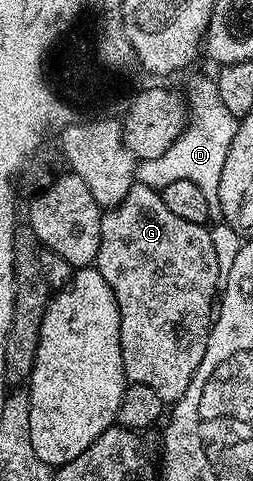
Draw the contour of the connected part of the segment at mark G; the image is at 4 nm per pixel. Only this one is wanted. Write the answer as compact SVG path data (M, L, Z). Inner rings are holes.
M137 182L132 184L127 196L118 205L103 211L100 222L100 250L96 267L100 274L104 274L104 282L112 286L112 294L120 310L120 350L124 358L124 374L129 383L143 384L156 390L156 394L162 401L170 406L173 406L180 398L184 398L184 390L188 390L188 382L192 382L200 362L204 362L204 350L208 350L210 325L213 324L216 315L216 297L220 292L220 277L223 275L224 268L223 265L218 265L218 248L214 245L208 229L206 224L184 222L184 218L176 218L176 214L172 214L172 210L164 206L159 189L149 188L146 184Z

